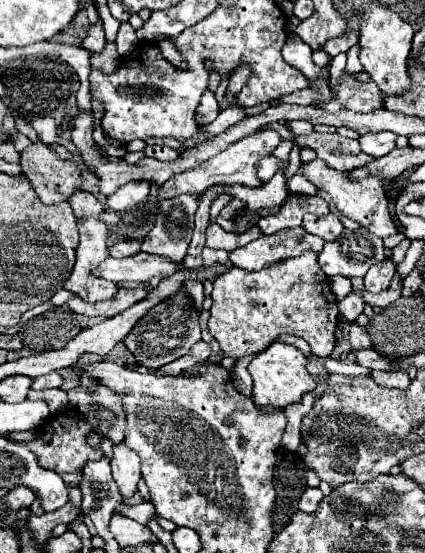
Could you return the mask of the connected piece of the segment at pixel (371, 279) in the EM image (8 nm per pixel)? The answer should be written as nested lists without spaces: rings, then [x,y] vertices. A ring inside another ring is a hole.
[[[389,259],[375,263],[365,275],[365,289],[371,293],[385,291],[385,289],[389,289],[393,275],[395,275],[395,265]]]

